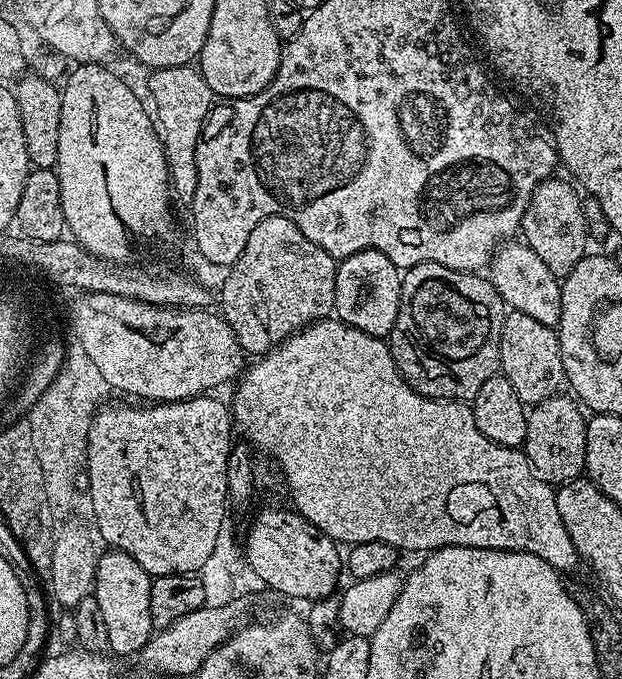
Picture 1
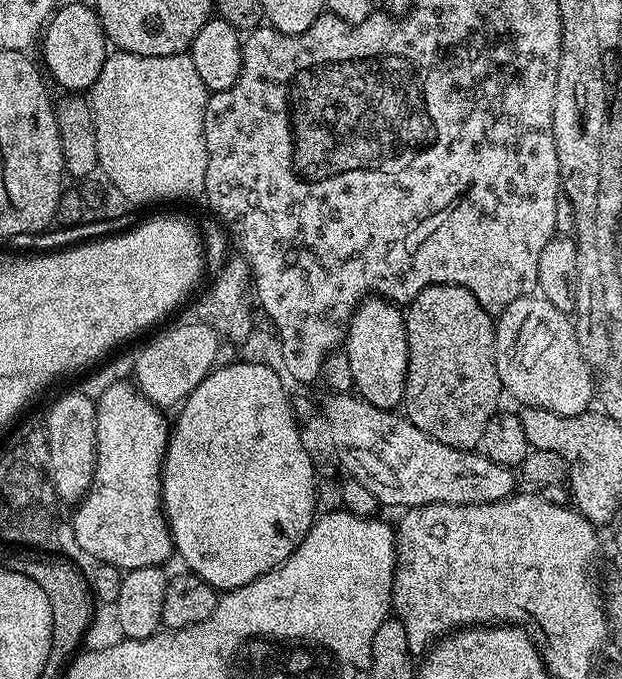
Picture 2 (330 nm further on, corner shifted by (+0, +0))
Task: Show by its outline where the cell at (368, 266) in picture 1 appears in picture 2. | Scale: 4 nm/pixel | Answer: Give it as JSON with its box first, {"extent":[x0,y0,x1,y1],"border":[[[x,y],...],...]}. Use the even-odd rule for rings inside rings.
{"extent":[349,294,408,410],"border":[[[375,294],[360,301],[353,314],[349,340],[350,374],[355,387],[364,390],[374,406],[396,410],[403,405],[408,373],[408,335],[404,312],[391,300]]]}

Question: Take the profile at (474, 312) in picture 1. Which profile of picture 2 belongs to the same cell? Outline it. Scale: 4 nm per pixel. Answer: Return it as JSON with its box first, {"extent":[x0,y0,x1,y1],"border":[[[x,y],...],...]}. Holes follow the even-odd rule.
{"extent":[403,284,501,449],"border":[[[431,284],[407,305],[404,325],[408,335],[408,373],[403,415],[418,430],[446,446],[479,449],[486,422],[501,407],[493,313],[487,312],[478,298],[462,286]]]}

